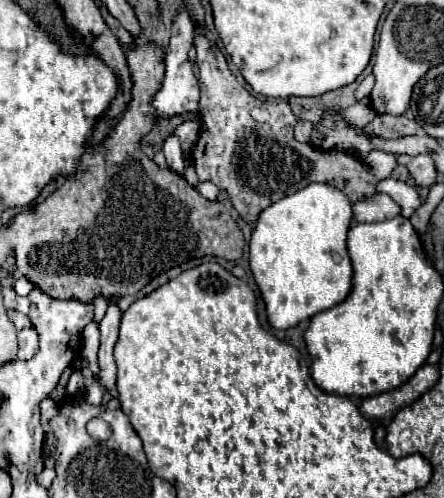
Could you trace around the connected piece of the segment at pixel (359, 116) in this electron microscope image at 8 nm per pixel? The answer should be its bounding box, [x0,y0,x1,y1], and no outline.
[343,97,377,129]

